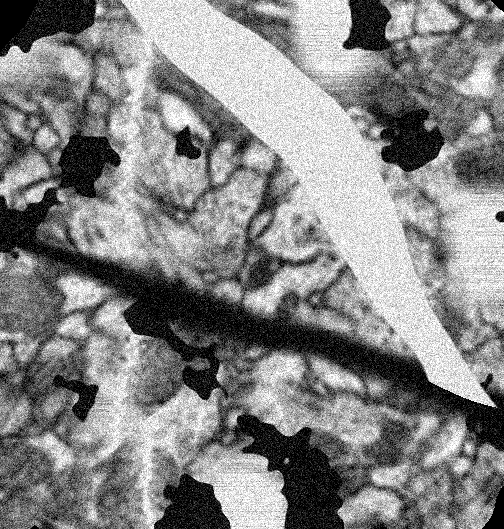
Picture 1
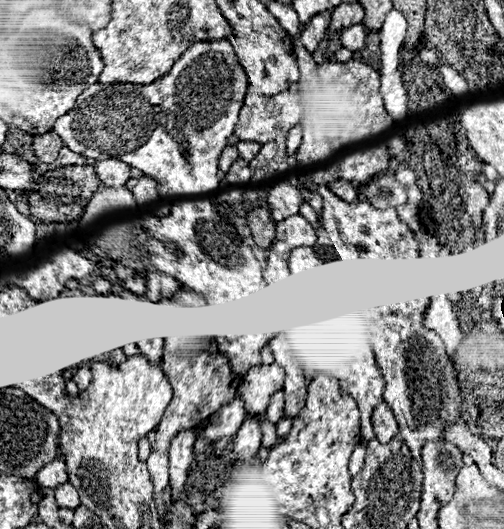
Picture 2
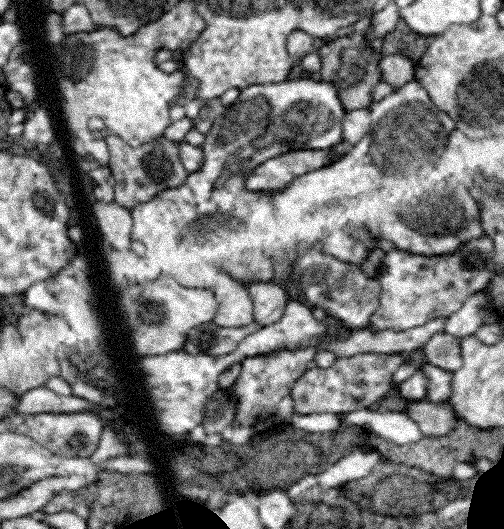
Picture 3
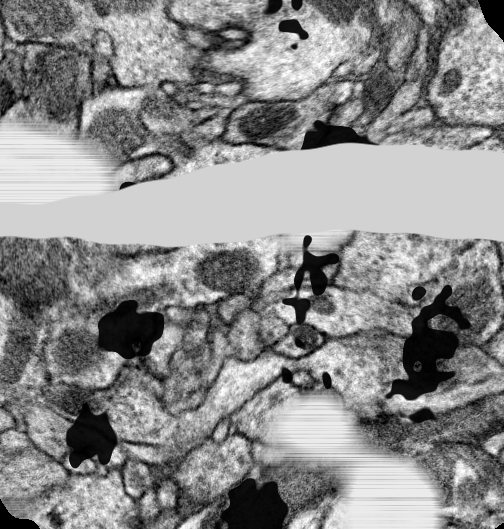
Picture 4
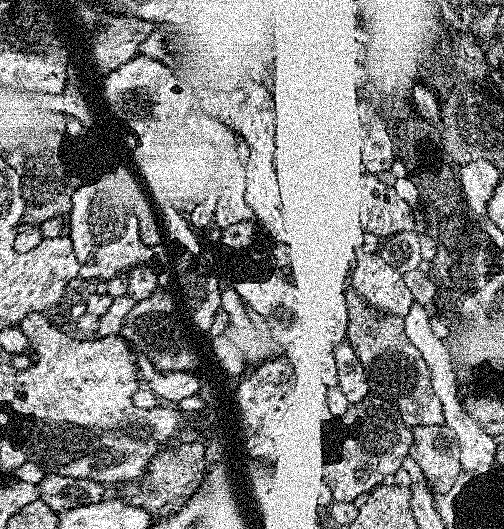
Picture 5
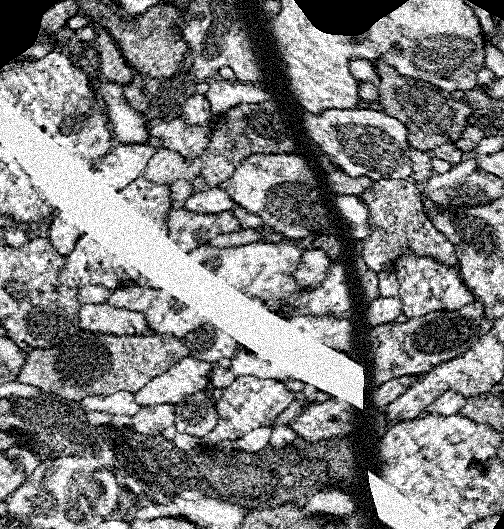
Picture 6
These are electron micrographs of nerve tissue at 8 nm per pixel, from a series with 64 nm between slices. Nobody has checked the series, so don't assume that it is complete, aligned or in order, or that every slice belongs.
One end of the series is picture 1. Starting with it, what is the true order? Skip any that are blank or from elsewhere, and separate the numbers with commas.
1, 2, 3, 4, 5, 6

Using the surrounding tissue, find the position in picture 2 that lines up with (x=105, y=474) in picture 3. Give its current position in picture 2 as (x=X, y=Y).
(x=469, y=426)

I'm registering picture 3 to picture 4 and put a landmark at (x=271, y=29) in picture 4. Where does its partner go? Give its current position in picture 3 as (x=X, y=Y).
(x=139, y=64)

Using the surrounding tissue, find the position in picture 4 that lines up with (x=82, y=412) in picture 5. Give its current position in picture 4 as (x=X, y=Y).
(x=329, y=35)

